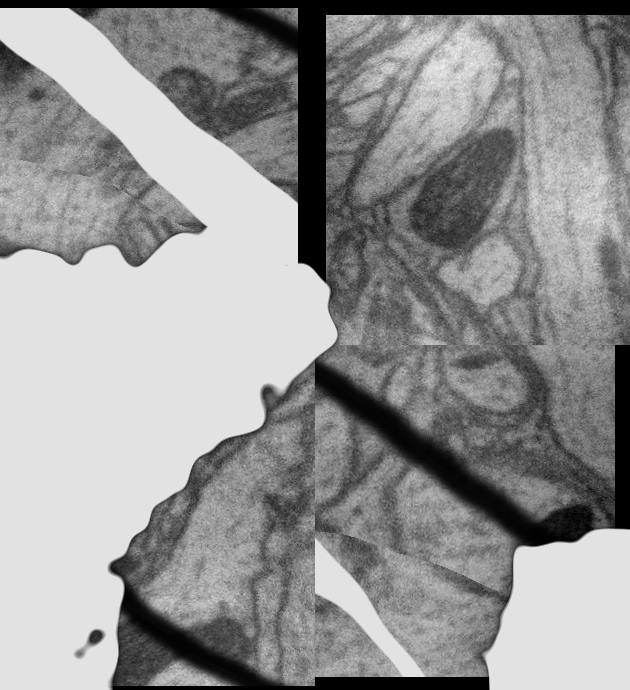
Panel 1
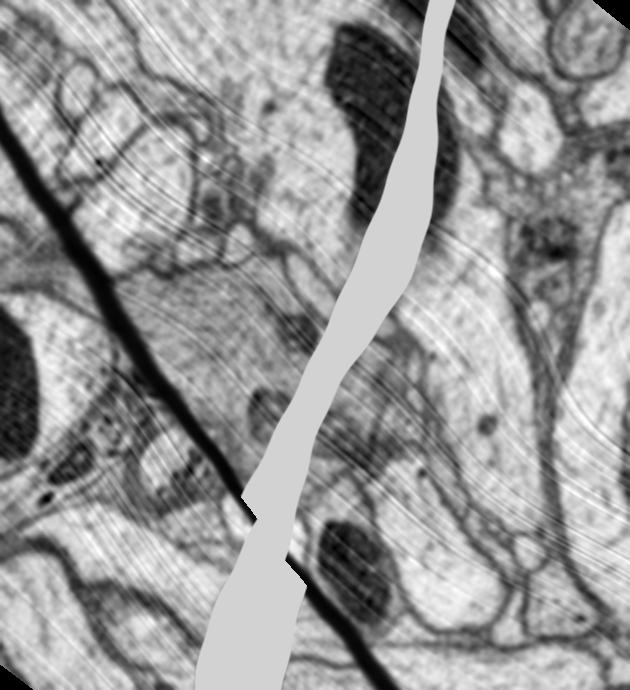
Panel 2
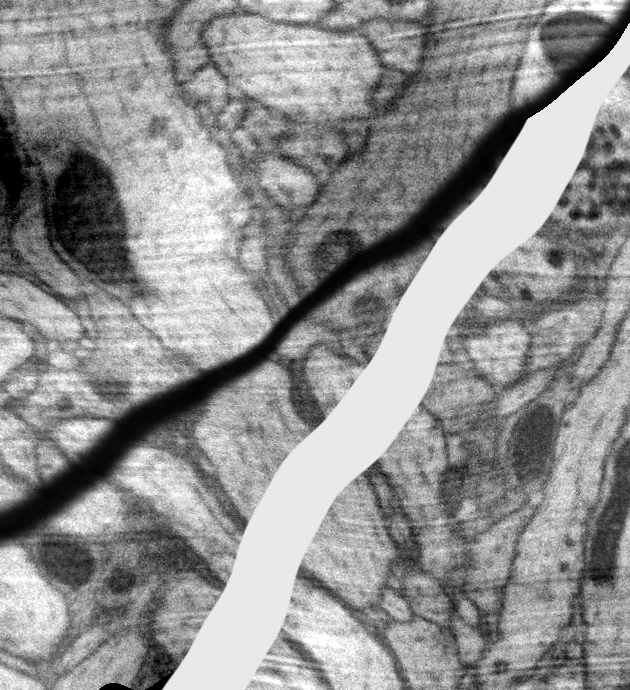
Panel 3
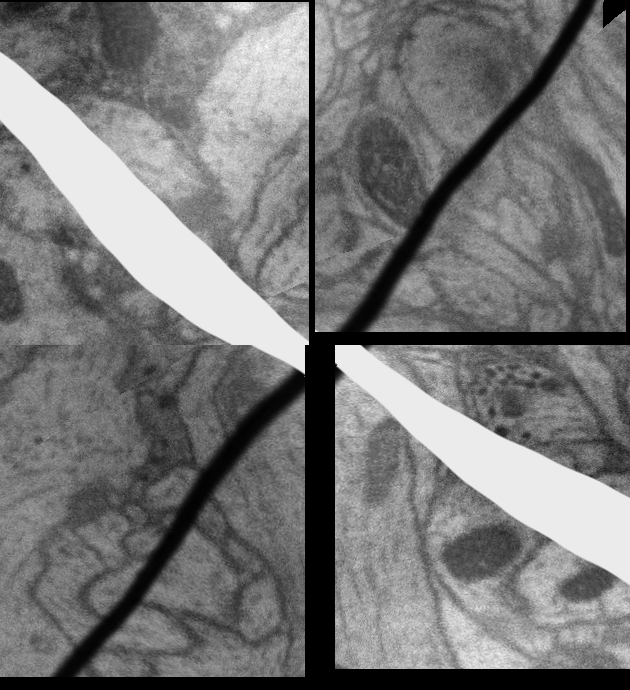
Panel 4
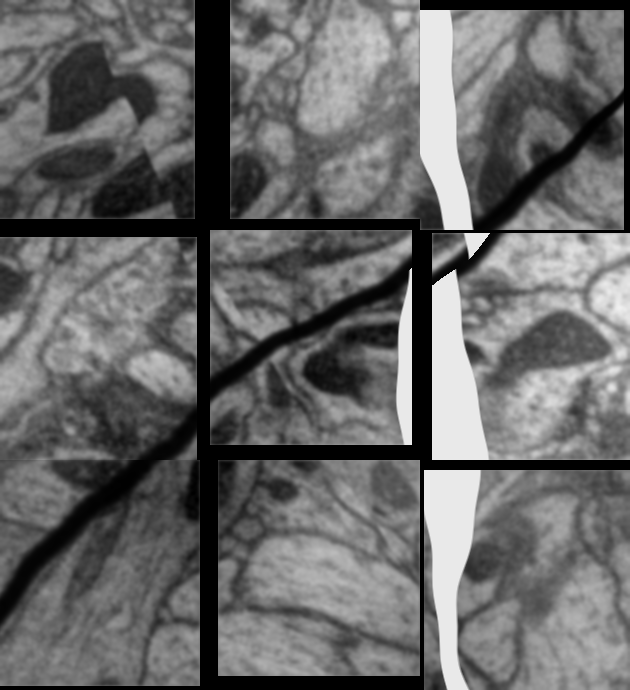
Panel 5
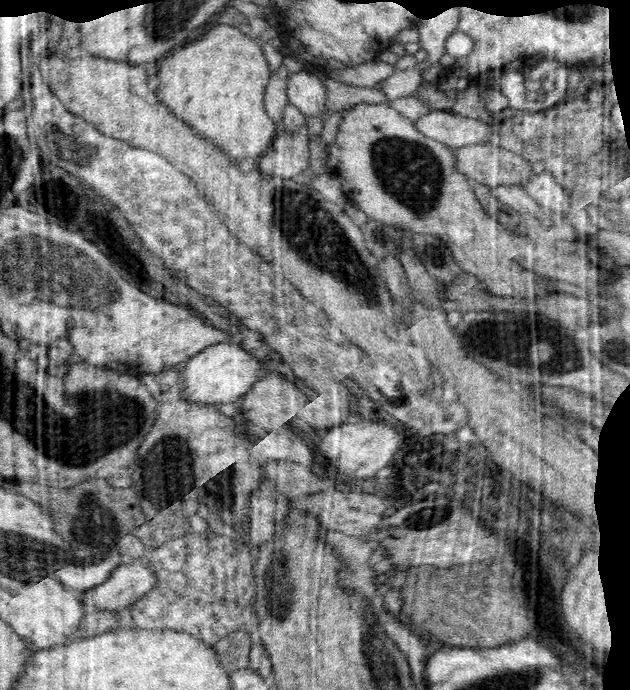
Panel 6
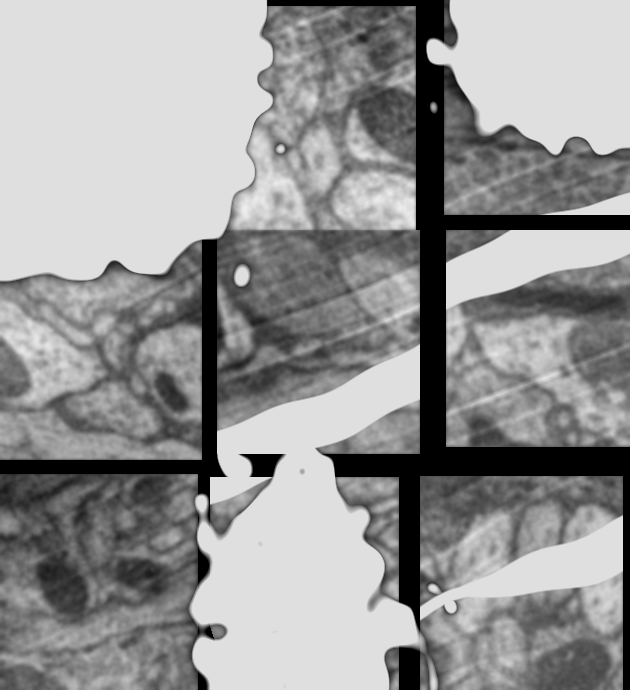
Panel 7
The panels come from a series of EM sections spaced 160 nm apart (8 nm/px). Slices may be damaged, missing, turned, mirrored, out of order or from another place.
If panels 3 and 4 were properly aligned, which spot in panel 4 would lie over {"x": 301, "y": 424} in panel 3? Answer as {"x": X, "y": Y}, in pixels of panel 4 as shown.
{"x": 275, "y": 182}

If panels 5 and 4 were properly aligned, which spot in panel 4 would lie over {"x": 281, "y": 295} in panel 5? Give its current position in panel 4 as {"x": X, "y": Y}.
{"x": 276, "y": 240}

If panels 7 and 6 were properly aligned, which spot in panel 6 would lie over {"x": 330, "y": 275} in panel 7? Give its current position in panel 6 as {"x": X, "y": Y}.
{"x": 440, "y": 570}

